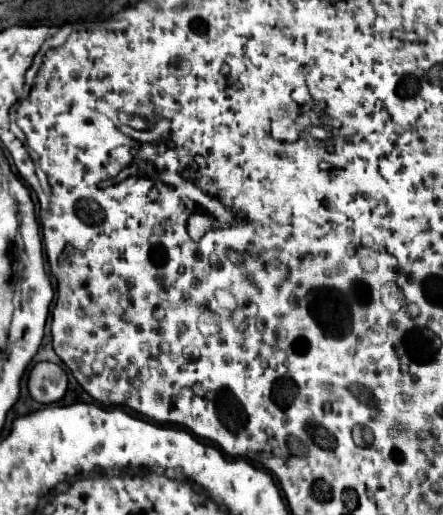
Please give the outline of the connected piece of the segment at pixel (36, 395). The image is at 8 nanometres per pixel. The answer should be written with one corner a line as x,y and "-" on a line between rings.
38,362
28,376
28,392
40,404
52,404
66,392
66,372
52,362

